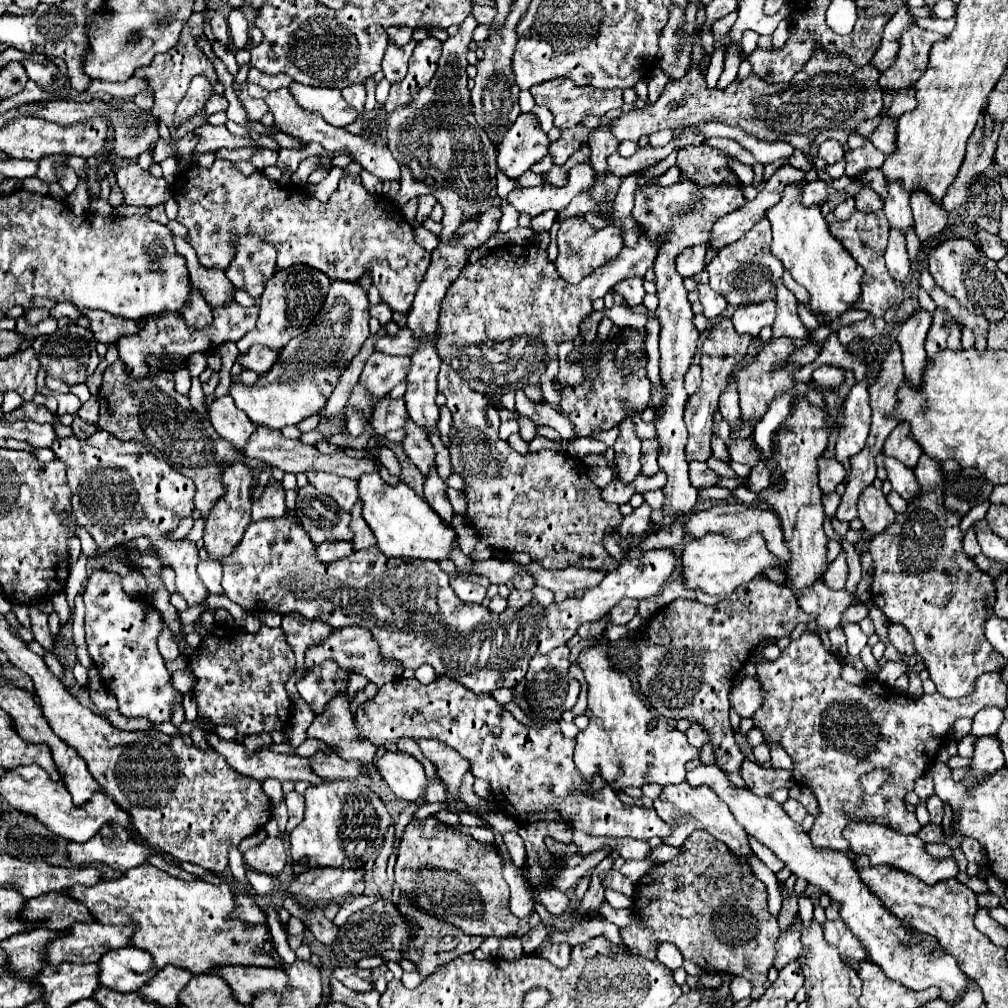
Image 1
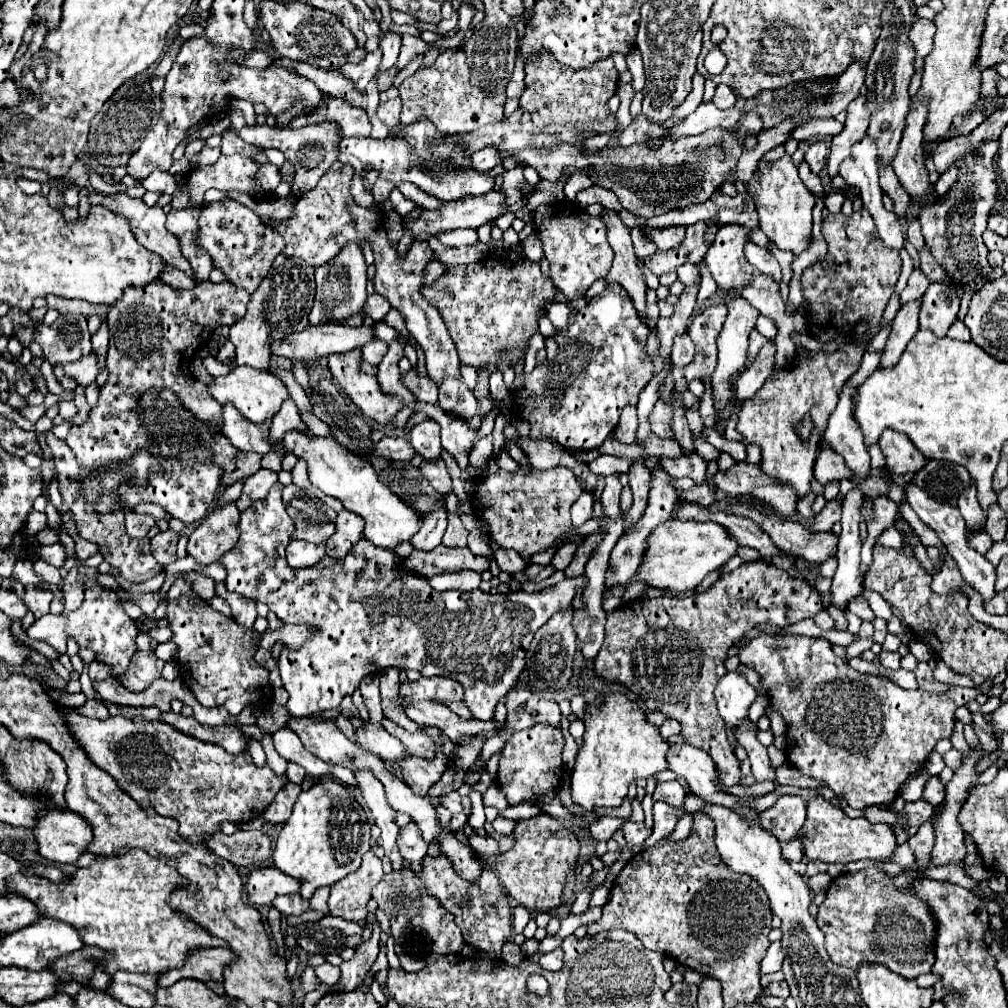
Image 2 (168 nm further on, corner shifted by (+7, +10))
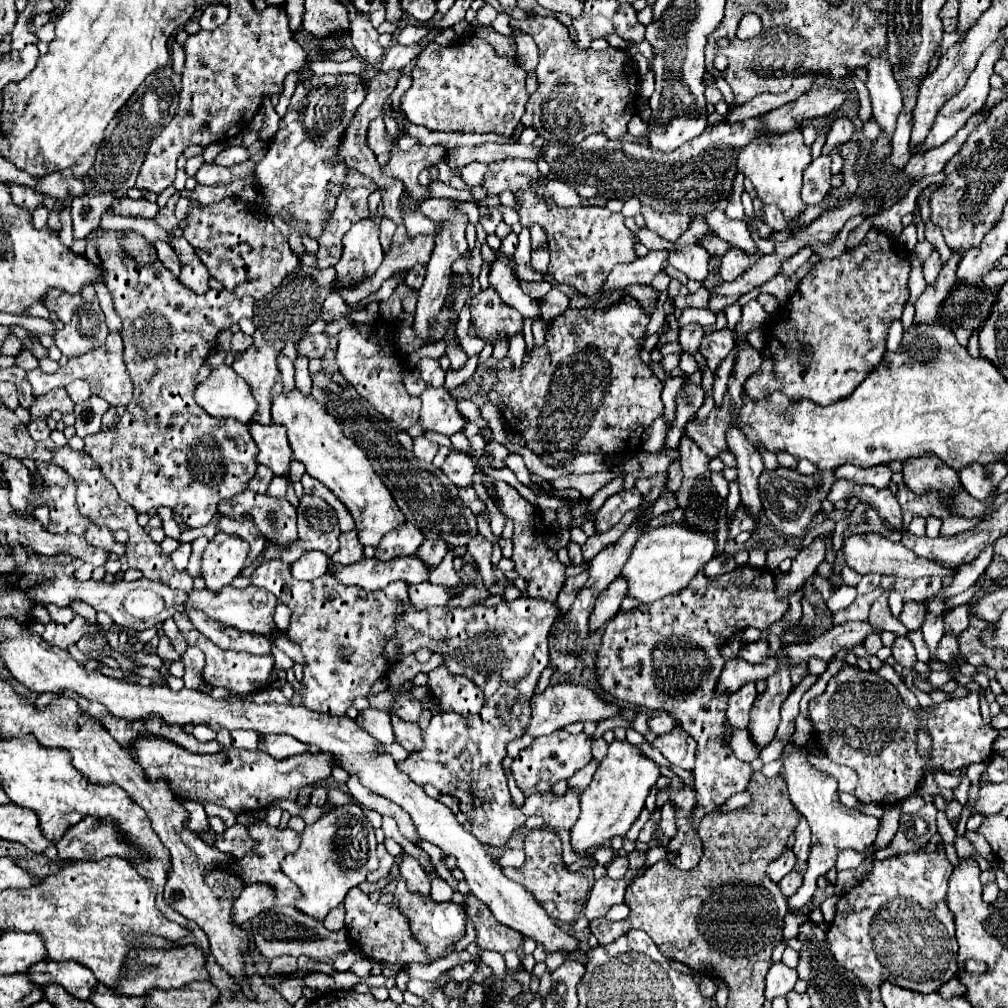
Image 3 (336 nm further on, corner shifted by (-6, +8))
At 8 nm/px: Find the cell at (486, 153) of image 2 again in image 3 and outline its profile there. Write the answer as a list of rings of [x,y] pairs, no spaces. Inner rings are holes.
[[[470,162],[468,166],[462,168],[462,180],[466,180],[468,186],[476,186],[476,184],[482,182],[482,176],[486,174],[486,168],[488,168],[488,164]]]

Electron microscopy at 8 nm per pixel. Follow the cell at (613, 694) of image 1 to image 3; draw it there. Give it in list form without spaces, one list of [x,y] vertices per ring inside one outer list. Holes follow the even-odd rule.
[[[614,740],[608,746],[606,758],[598,764],[590,786],[580,796],[582,812],[570,830],[572,850],[586,852],[592,848],[600,848],[614,836],[624,836],[630,830],[632,822],[640,816],[644,800],[660,776],[660,766],[652,758],[644,756],[640,746],[634,746],[626,740]]]

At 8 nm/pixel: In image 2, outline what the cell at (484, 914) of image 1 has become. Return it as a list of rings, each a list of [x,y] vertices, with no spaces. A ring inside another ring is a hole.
[[[441,854],[437,858],[425,856],[423,860],[423,872],[419,878],[425,882],[427,890],[451,912],[455,914],[455,922],[463,932],[465,944],[473,946],[475,950],[481,950],[491,960],[501,958],[503,944],[513,936],[513,912],[509,906],[509,898],[505,896],[505,890],[495,874],[495,870],[483,862],[483,874],[477,882],[463,882],[453,874],[453,868],[449,868],[447,858]]]

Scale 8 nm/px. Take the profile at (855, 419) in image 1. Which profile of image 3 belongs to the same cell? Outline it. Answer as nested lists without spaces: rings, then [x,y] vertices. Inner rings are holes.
[[[896,320],[888,330],[888,352],[886,354],[896,352],[902,346],[902,336],[904,336],[904,328],[902,328],[900,320]]]

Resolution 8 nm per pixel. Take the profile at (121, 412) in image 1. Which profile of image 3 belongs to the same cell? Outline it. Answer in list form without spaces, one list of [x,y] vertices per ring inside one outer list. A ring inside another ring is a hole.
[[[258,464],[258,472],[256,472],[254,480],[250,480],[248,488],[250,488],[252,492],[264,494],[264,492],[266,492],[266,488],[268,488],[268,484],[270,484],[270,480],[272,480],[272,476],[274,476],[274,474],[270,472],[270,468],[266,468],[264,464]]]

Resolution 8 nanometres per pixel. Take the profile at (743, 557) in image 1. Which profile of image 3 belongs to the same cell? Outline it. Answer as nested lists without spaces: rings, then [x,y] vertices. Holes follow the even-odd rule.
[[[686,522],[664,526],[662,530],[648,530],[642,540],[644,542],[638,542],[640,548],[636,544],[632,550],[620,574],[628,578],[628,594],[646,604],[682,592],[682,588],[686,588],[686,584],[690,584],[690,580],[716,558],[716,534],[696,530]]]

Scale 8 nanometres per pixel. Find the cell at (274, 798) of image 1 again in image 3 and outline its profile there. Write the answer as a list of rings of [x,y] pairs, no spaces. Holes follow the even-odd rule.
[[[230,732],[232,736],[232,746],[236,748],[250,748],[250,750],[258,750],[260,744],[264,742],[262,736],[258,736],[258,732]]]

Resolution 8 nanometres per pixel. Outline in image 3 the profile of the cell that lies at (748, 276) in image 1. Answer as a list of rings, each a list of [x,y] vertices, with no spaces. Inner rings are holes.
[[[730,248],[720,262],[720,276],[726,282],[736,280],[738,276],[742,276],[742,272],[746,272],[746,268],[750,268],[750,256],[740,250],[740,248]]]

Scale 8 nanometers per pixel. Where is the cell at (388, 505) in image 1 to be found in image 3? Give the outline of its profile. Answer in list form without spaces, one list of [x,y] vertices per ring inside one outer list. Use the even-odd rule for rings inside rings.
[[[298,390],[290,392],[288,396],[274,396],[272,420],[288,428],[288,440],[294,452],[294,460],[302,462],[306,466],[306,472],[312,478],[320,480],[326,488],[330,488],[336,498],[350,510],[360,532],[360,542],[364,546],[376,546],[386,532],[406,522],[390,490],[366,460],[366,454],[354,444],[354,440],[344,436],[334,416],[330,416],[326,408],[322,408],[322,404],[318,404],[312,396],[302,396]]]

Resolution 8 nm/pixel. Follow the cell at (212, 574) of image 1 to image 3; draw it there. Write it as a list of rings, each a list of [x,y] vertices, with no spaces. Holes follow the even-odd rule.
[[[274,628],[274,630],[272,630],[272,634],[274,634],[274,644],[280,650],[282,650],[294,662],[302,665],[305,664],[304,656],[298,645],[291,642],[285,634],[280,633],[278,628]]]

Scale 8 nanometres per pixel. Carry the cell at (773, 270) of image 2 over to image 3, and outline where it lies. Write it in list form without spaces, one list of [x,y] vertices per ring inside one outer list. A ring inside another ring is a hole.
[[[716,208],[706,214],[706,222],[708,222],[708,230],[712,230],[718,238],[728,240],[732,246],[742,248],[748,254],[758,254],[758,246],[752,240],[752,234],[744,220],[730,220],[724,216],[720,208]]]

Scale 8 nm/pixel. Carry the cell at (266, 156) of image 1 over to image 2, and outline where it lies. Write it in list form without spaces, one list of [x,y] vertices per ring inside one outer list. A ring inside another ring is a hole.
[[[223,134],[223,142],[221,142],[221,154],[241,154],[241,156],[247,156],[251,158],[253,154],[259,154],[261,150],[243,142],[237,134]]]

